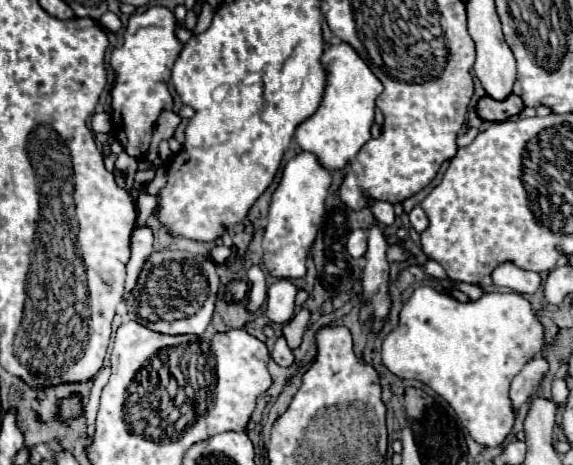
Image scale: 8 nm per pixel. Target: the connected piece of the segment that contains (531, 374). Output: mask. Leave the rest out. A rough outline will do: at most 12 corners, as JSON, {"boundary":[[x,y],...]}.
{"boundary":[[543,355],[533,357],[513,379],[515,409],[531,401],[549,371]]}

